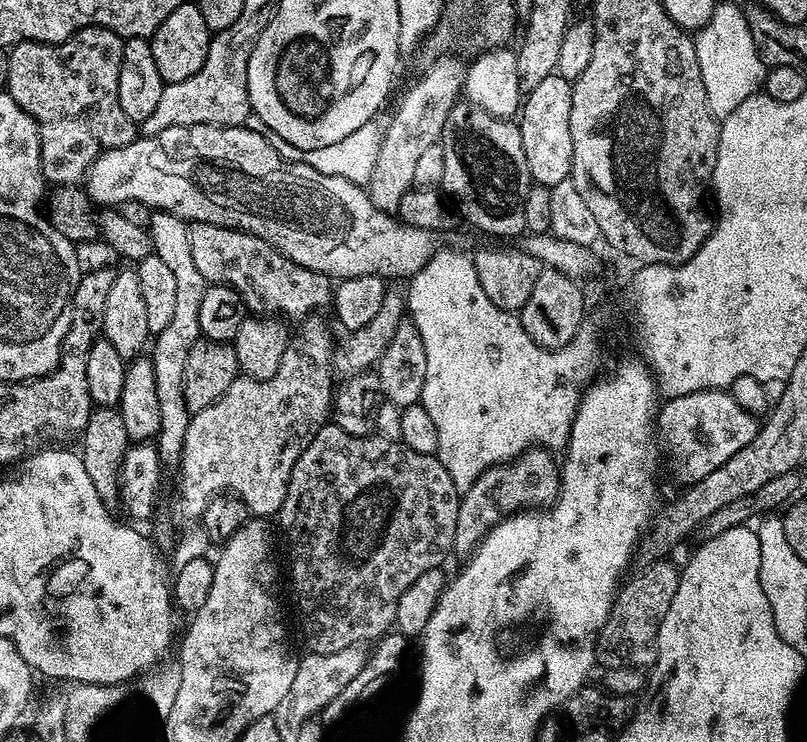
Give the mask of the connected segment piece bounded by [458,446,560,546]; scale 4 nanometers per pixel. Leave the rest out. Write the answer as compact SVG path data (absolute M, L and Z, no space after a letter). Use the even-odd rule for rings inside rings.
M539 446L530 448L512 461L487 468L469 488L463 489L463 506L458 510L458 522L461 529L469 528L465 536L463 533L462 540L469 546L475 545L483 541L489 530L503 518L523 510L551 507L560 492L560 466L553 456L549 449Z

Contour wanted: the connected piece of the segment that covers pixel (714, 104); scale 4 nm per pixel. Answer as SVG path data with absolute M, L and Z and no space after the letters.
M717 3L704 28L695 33L696 57L702 74L702 86L706 86L706 102L712 115L717 118L729 116L746 98L761 91L766 65L754 46L750 26L744 17L744 8L736 4Z

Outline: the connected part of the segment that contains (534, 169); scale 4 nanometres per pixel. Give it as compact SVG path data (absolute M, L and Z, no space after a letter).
M555 74L542 78L523 97L518 113L522 134L522 150L526 154L526 166L533 181L554 185L569 179L572 174L572 139L570 138L570 110L572 109L573 81Z

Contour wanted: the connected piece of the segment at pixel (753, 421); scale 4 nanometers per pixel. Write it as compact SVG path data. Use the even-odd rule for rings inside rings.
M714 388L685 396L673 396L665 399L658 408L658 436L662 441L663 455L672 459L672 472L684 486L696 480L704 480L710 470L718 470L722 462L730 462L730 458L734 458L742 446L750 446L750 442L754 442L760 426L761 421L753 413L742 410L731 394Z

